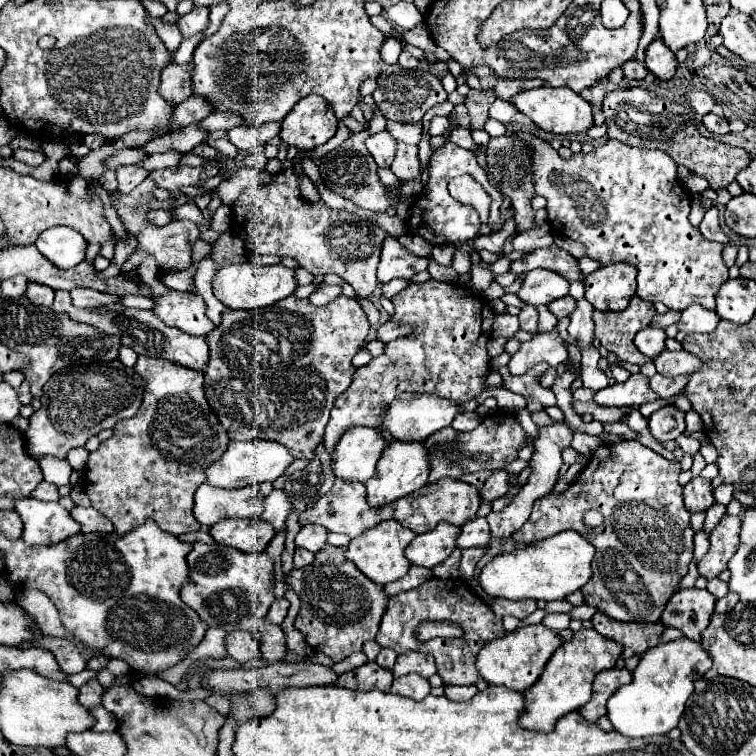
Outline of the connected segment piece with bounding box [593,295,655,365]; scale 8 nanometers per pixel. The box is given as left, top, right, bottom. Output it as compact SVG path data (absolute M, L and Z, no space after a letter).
M633 297L625 311L595 311L595 337L601 345L615 353L619 359L630 364L642 365L654 358L645 357L633 345L633 337L639 329L647 327L655 315L653 303L643 301L641 297Z

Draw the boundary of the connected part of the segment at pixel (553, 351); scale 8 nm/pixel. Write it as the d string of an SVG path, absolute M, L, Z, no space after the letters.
M557 329L535 333L529 341L521 343L519 351L509 361L511 375L523 375L527 369L531 369L535 363L547 361L551 367L557 367L559 363L565 363L569 357L567 345L563 337L557 333Z

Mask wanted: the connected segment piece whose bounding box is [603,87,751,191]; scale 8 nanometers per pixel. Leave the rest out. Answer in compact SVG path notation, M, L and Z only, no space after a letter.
M641 87L611 91L603 101L603 115L605 123L609 125L609 139L617 139L633 147L661 149L669 153L675 163L685 165L689 171L705 177L713 191L727 187L731 181L735 181L735 175L751 161L745 149L737 149L711 137L707 139L699 135L695 125L695 113L693 109L689 109L689 105L663 101Z

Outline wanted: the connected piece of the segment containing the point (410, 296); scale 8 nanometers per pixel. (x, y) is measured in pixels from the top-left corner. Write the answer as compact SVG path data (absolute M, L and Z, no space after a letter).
M427 281L427 283L411 283L407 289L397 293L393 297L395 315L391 317L397 323L409 323L413 325L415 333L397 341L391 341L385 345L383 355L373 357L365 367L359 367L353 375L351 387L341 393L331 409L331 419L325 429L325 449L331 455L333 447L337 445L341 433L345 433L349 427L371 427L377 429L381 425L381 413L385 413L385 405L393 401L397 395L409 391L409 393L427 393L437 395L445 399L453 399L459 403L465 403L477 395L481 395L485 387L485 377L489 369L489 355L487 355L487 341L491 337L491 325L493 325L493 311L487 303L487 299L475 297L473 291L467 285L461 283L441 283L441 281Z

